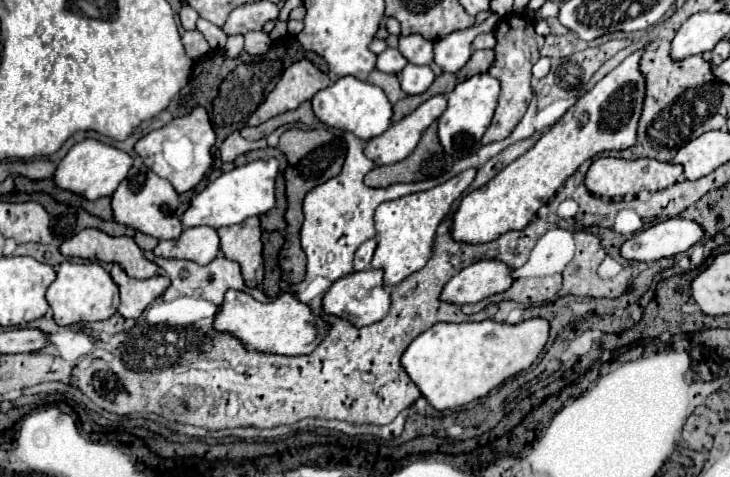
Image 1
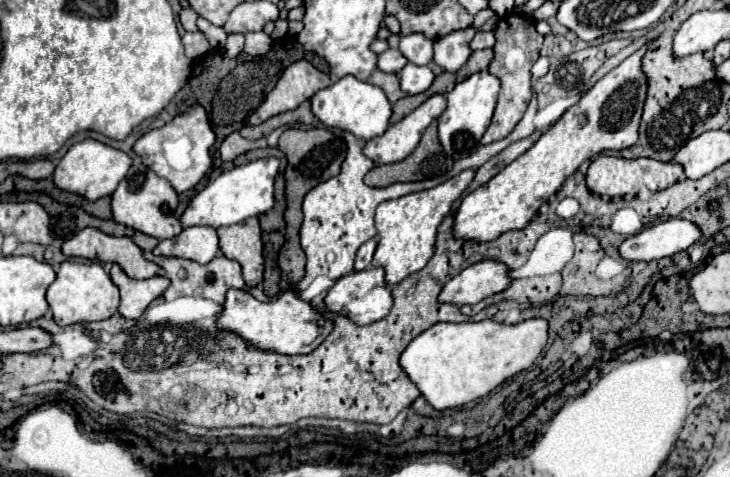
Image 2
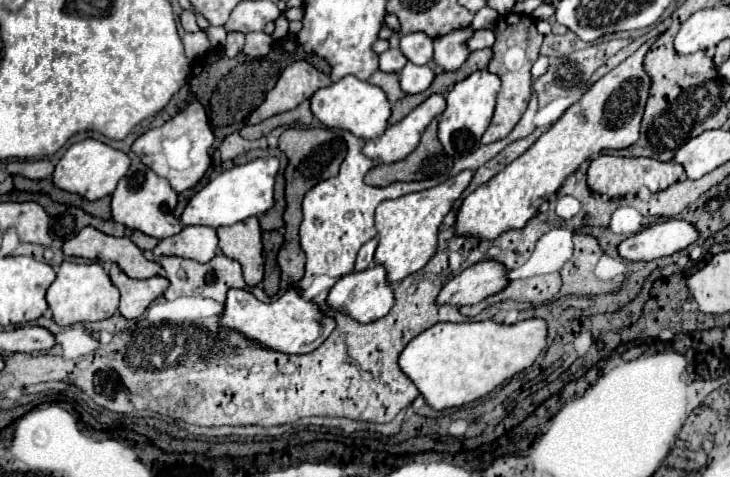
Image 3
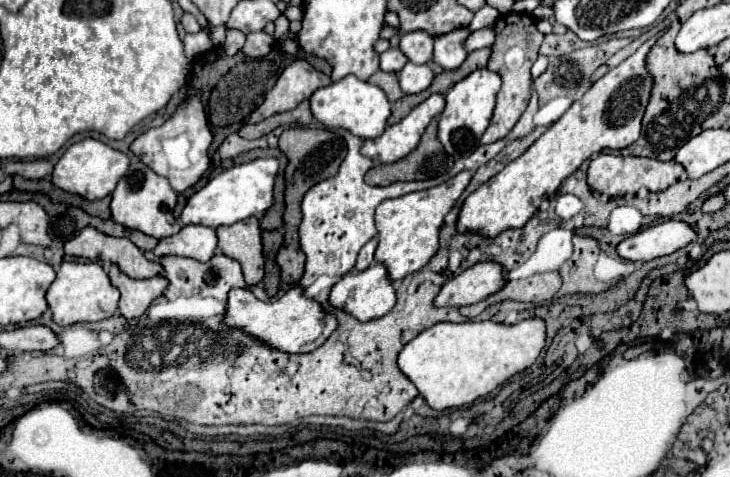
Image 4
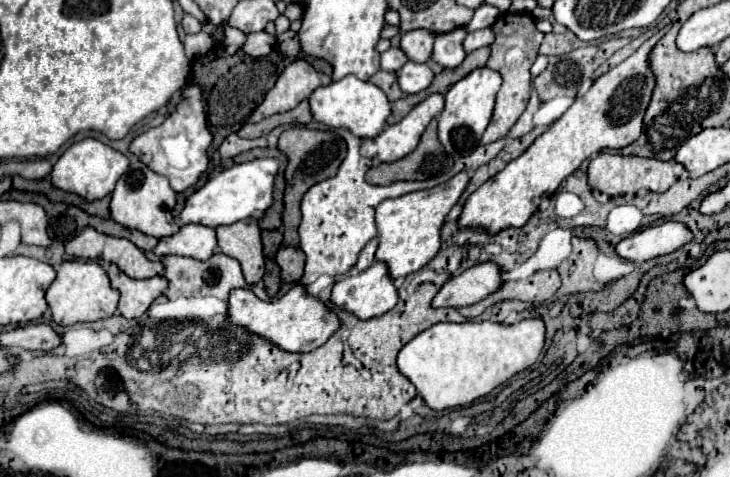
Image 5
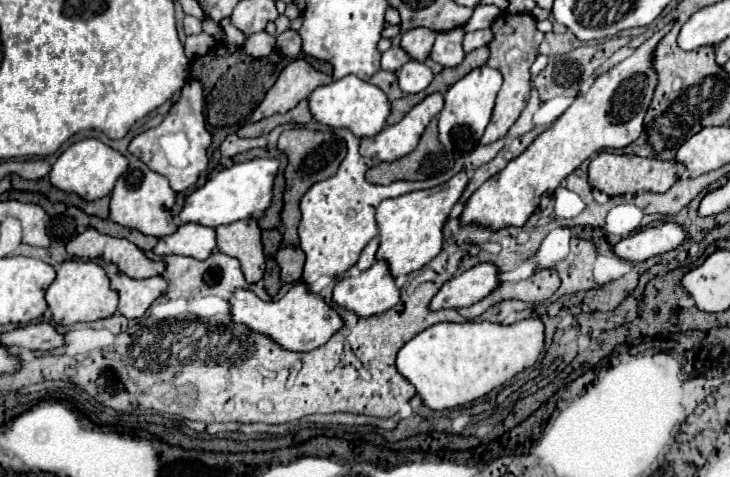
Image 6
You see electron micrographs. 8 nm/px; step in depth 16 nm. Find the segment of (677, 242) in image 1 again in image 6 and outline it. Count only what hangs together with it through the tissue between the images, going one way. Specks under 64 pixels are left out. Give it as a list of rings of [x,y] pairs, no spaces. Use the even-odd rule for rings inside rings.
[[[662,222],[658,226],[642,228],[628,238],[620,240],[614,246],[614,252],[630,262],[644,262],[648,258],[654,258],[658,254],[666,254],[670,250],[676,250],[682,246],[690,234],[686,228],[678,222]]]

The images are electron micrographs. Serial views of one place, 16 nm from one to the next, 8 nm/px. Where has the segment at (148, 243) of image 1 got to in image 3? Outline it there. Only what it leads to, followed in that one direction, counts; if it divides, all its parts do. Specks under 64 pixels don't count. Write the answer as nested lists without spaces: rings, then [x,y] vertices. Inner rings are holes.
[[[130,232],[130,240],[132,240],[138,248],[142,248],[142,250],[154,250],[154,246],[158,244],[156,238],[146,236],[146,234],[142,234],[142,232]]]

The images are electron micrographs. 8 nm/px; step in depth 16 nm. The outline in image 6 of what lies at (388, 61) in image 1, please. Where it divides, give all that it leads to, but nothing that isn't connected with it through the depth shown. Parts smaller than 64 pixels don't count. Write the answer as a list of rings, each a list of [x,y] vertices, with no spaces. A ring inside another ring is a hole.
[[[392,46],[392,48],[388,48],[388,50],[382,54],[382,70],[396,72],[396,70],[400,70],[408,60],[410,60],[408,54],[406,54],[400,46]]]

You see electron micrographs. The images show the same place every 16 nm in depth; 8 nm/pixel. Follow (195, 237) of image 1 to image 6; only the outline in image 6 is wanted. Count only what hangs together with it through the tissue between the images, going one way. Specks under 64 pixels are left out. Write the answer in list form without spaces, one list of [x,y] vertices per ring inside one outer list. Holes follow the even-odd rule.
[[[184,224],[172,236],[164,236],[158,240],[154,254],[180,254],[196,260],[206,260],[216,248],[216,234],[212,228],[204,228],[200,224]]]

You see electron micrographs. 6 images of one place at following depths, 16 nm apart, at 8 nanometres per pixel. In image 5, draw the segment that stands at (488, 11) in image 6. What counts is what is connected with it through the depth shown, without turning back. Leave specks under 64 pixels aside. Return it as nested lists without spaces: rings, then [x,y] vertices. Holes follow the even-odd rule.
[[[484,4],[482,8],[478,8],[478,10],[474,12],[474,18],[472,18],[472,22],[470,22],[466,28],[468,28],[470,32],[480,30],[480,28],[488,28],[488,26],[492,26],[492,24],[496,22],[496,18],[498,18],[498,16],[500,16],[498,8]]]

